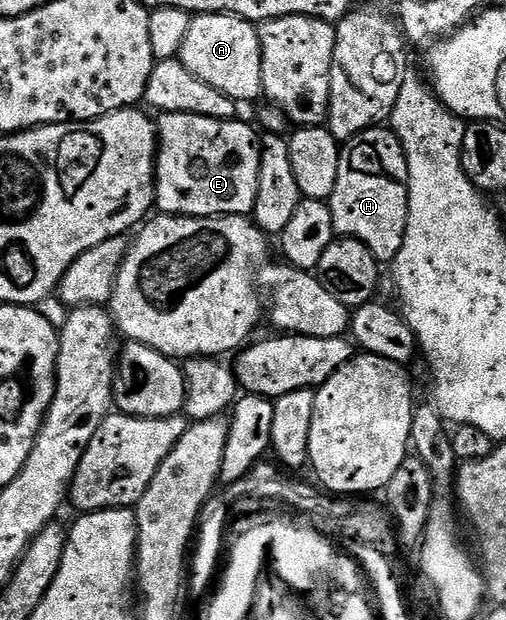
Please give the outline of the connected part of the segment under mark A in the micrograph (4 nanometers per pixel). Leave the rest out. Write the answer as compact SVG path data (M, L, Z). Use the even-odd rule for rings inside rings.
M196 16L193 19L190 31L186 34L186 42L182 42L182 50L179 60L202 82L210 82L214 90L222 90L222 94L229 96L231 100L243 102L243 100L261 99L262 96L262 50L260 49L260 34L257 25L243 20L237 16Z

